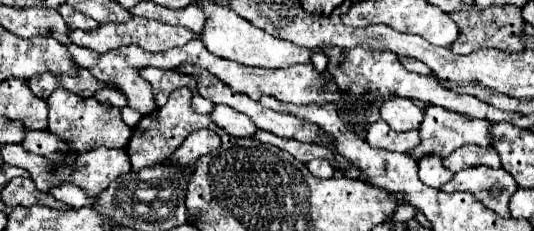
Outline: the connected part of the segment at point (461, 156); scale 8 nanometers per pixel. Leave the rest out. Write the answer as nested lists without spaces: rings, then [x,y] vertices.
[[[468,145],[468,147],[460,147],[460,149],[452,151],[444,159],[444,165],[454,173],[458,173],[460,169],[466,169],[466,167],[474,167],[474,165],[486,165],[486,167],[498,169],[500,157],[492,147],[472,147],[472,145]]]

